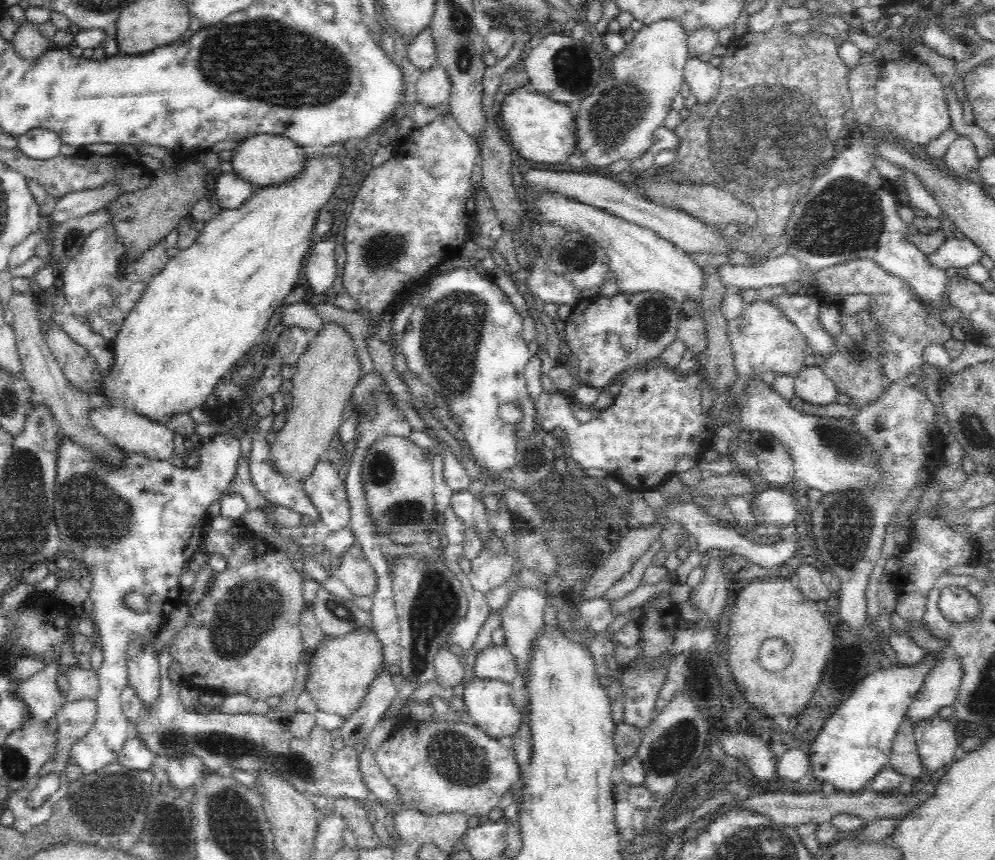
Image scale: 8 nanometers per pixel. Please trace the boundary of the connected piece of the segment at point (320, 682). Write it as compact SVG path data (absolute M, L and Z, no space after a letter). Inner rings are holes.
M354 630L342 638L325 635L314 649L307 667L305 691L320 712L339 715L345 720L359 710L360 704L383 669L382 645L374 630Z

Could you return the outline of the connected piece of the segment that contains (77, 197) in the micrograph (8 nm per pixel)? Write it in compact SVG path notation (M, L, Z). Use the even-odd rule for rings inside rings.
M108 182L96 190L72 192L58 200L55 210L47 223L64 224L66 220L81 218L100 211L108 202L114 202L122 194L122 187L117 182Z

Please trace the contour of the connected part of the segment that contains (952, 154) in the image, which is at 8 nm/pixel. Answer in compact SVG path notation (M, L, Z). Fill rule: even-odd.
M964 133L957 134L956 140L950 145L943 159L951 169L950 173L956 177L968 176L971 170L974 171L979 166L974 143Z

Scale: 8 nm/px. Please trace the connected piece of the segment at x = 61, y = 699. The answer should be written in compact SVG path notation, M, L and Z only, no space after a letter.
M66 638L60 650L60 658L50 661L36 675L29 677L19 687L19 694L32 717L47 722L57 717L61 709L69 702L58 687L57 677L62 665L77 665L71 638Z

